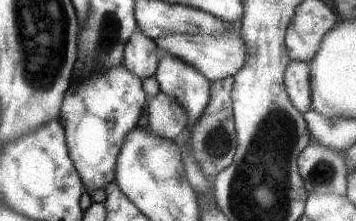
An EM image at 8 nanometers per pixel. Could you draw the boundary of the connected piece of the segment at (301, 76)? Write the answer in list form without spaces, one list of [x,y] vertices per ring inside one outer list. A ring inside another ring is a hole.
[[[291,59],[285,69],[285,87],[291,103],[301,113],[311,110],[311,86],[308,62]]]

